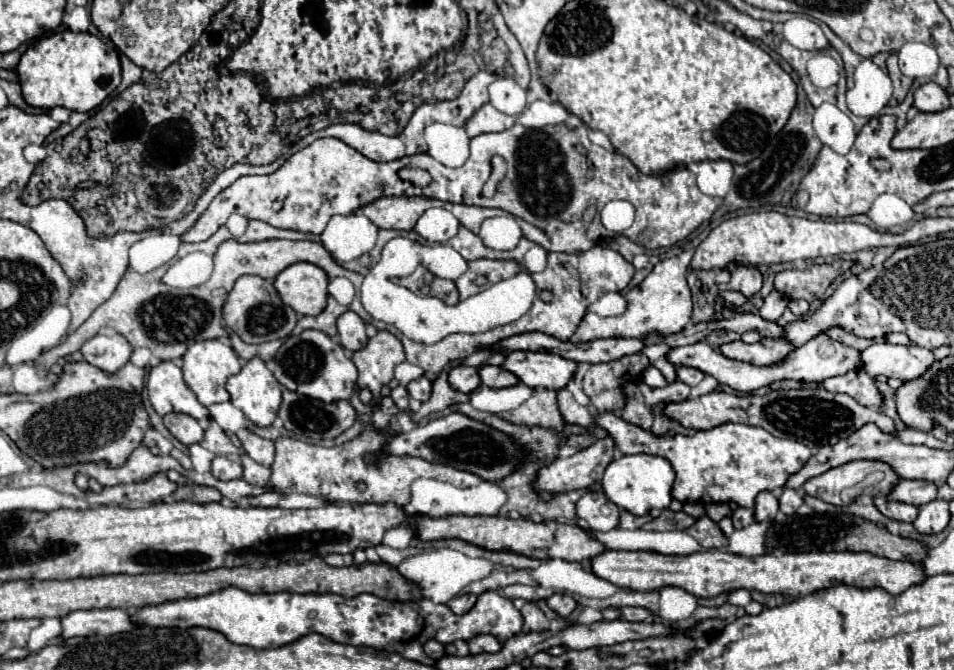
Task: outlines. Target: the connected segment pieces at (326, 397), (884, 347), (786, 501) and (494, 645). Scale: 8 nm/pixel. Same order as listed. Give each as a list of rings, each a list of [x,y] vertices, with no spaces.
[[[304,330],[300,336],[288,336],[280,346],[274,362],[276,380],[292,392],[304,394],[308,398],[318,398],[328,404],[350,400],[354,394],[358,368],[350,360],[350,354],[338,342],[318,330]]]
[[[874,342],[860,352],[860,362],[872,378],[884,374],[886,378],[910,380],[918,378],[918,374],[924,374],[934,362],[934,356],[930,350],[916,344],[898,346],[888,342]]]
[[[784,488],[780,498],[778,498],[778,504],[780,504],[780,510],[784,514],[794,514],[798,506],[802,506],[802,496],[796,492],[796,490],[788,490]]]
[[[474,636],[472,640],[468,640],[470,646],[470,654],[482,654],[482,652],[498,652],[502,648],[502,644],[494,638],[494,636]]]

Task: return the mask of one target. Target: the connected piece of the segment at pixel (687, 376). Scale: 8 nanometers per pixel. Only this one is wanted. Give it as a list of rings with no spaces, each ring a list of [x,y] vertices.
[[[682,366],[682,368],[678,368],[678,378],[680,378],[682,382],[686,382],[690,388],[694,388],[694,386],[698,386],[698,384],[704,380],[704,372],[700,372],[700,370],[696,370],[696,368],[686,368],[686,366]]]

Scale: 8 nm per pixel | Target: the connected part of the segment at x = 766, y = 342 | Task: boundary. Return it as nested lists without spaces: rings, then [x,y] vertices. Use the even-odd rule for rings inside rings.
[[[762,338],[756,344],[734,340],[720,346],[720,352],[726,358],[740,360],[740,362],[754,362],[754,366],[768,366],[770,362],[780,362],[782,358],[786,358],[790,350],[794,350],[794,346],[790,346],[784,340],[774,340],[774,338]]]

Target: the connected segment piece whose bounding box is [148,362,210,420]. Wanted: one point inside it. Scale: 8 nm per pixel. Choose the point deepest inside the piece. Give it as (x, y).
(168, 393)

